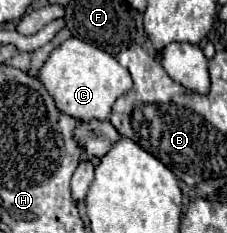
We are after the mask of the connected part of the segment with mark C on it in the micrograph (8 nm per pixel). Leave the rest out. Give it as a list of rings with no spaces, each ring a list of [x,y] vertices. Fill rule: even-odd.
[[[68,38],[58,48],[54,48],[42,64],[38,78],[54,98],[56,108],[78,120],[108,120],[112,102],[132,88],[128,70],[124,70],[124,66],[120,66],[112,54],[78,38]]]

